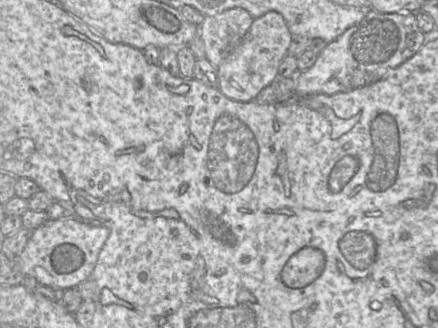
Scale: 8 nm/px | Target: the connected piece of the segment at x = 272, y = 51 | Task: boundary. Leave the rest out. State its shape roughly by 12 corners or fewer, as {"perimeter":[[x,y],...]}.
{"perimeter":[[269,11],[218,66],[218,89],[254,101],[278,75],[292,34]]}

